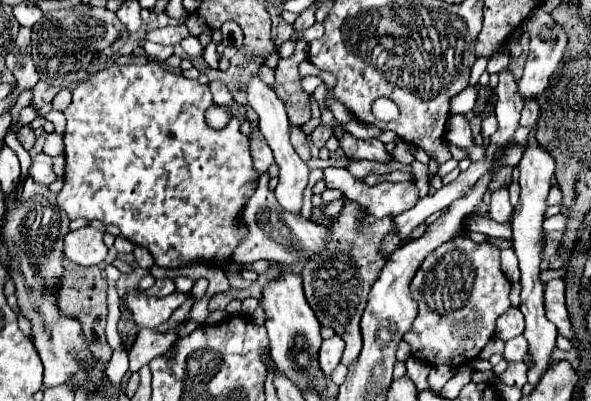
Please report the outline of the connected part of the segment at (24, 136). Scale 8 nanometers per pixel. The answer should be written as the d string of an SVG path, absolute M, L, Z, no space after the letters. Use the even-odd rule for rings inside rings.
M29 126L19 128L19 130L17 130L17 138L19 138L19 142L21 142L21 146L23 146L25 150L31 150L33 144L35 144L35 134L33 134L33 130L31 130Z

